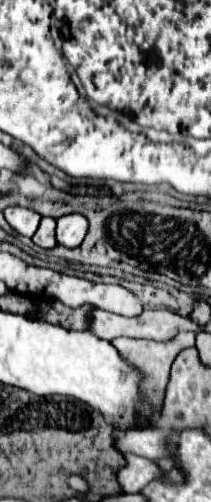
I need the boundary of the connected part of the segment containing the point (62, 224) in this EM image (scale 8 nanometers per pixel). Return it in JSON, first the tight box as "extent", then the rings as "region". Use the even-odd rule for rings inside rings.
{"extent":[57,213,87,247],"region":[[[71,213],[57,219],[57,245],[63,247],[79,247],[87,233],[87,219],[83,215]]]}

